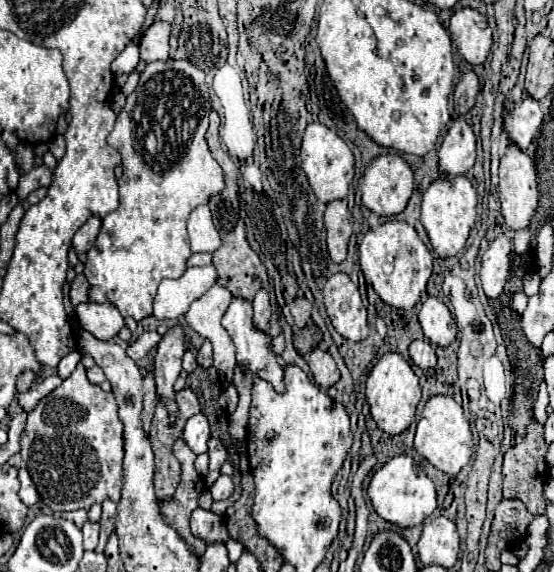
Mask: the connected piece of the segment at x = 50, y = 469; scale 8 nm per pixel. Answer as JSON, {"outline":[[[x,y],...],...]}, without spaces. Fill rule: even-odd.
{"outline":[[[79,362],[73,374],[63,380],[63,384],[45,396],[35,410],[29,412],[25,430],[21,434],[21,458],[27,464],[27,470],[39,490],[41,500],[53,512],[65,510],[89,510],[91,504],[111,498],[119,502],[121,492],[121,472],[123,472],[123,424],[117,416],[117,402],[113,392],[103,392],[97,384],[89,384],[85,368]]]}

